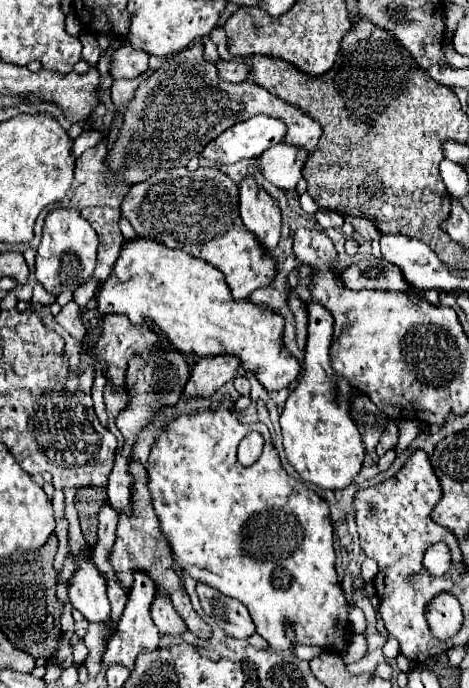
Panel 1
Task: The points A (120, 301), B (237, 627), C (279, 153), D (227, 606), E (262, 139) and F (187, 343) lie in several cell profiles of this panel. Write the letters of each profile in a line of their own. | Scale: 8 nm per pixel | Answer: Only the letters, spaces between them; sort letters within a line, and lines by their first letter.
A F
B D
C
E

